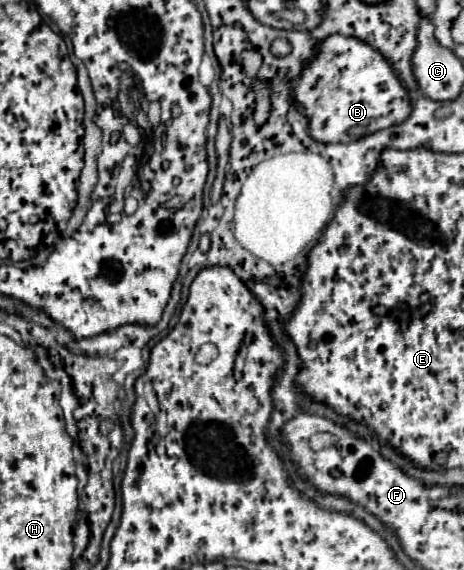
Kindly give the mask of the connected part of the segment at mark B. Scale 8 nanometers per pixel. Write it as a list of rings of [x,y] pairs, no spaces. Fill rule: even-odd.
[[[331,35],[319,43],[315,59],[295,83],[295,99],[309,119],[311,137],[321,143],[349,143],[401,125],[413,109],[409,89],[401,85],[389,59],[371,45],[343,35]]]

